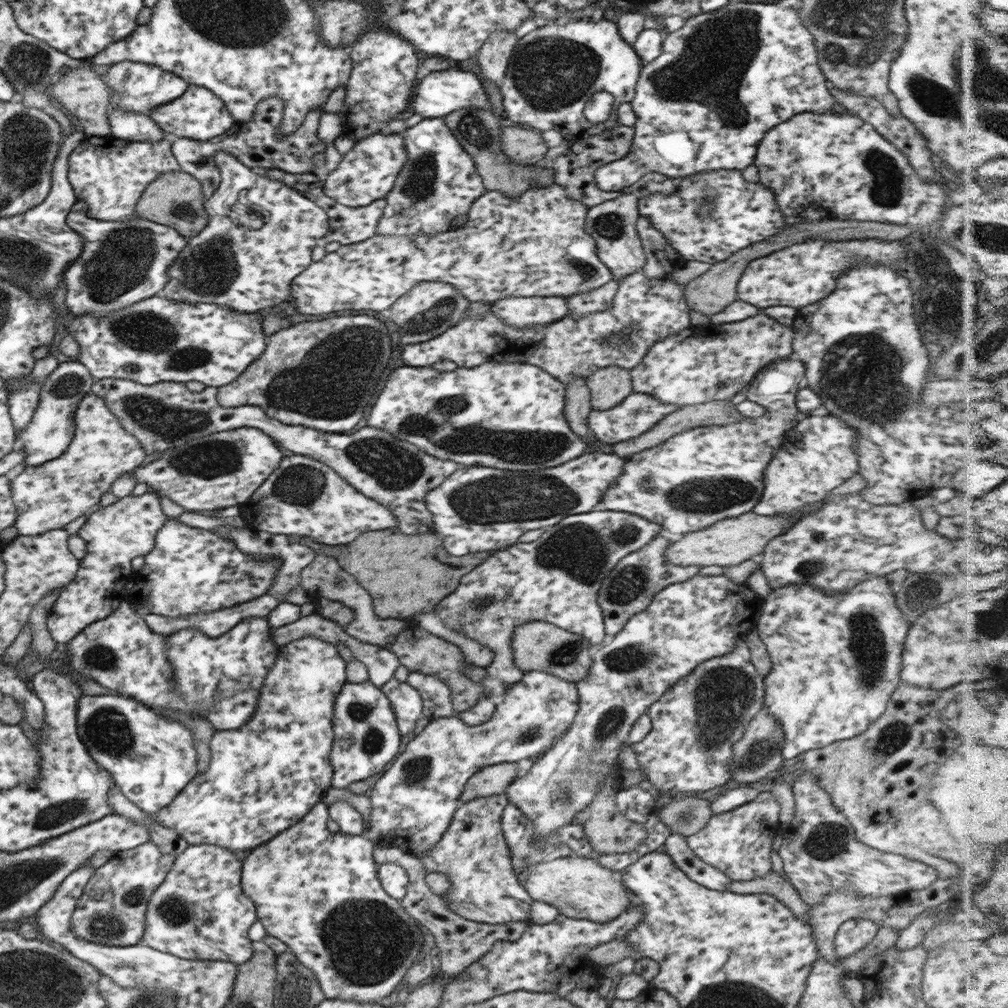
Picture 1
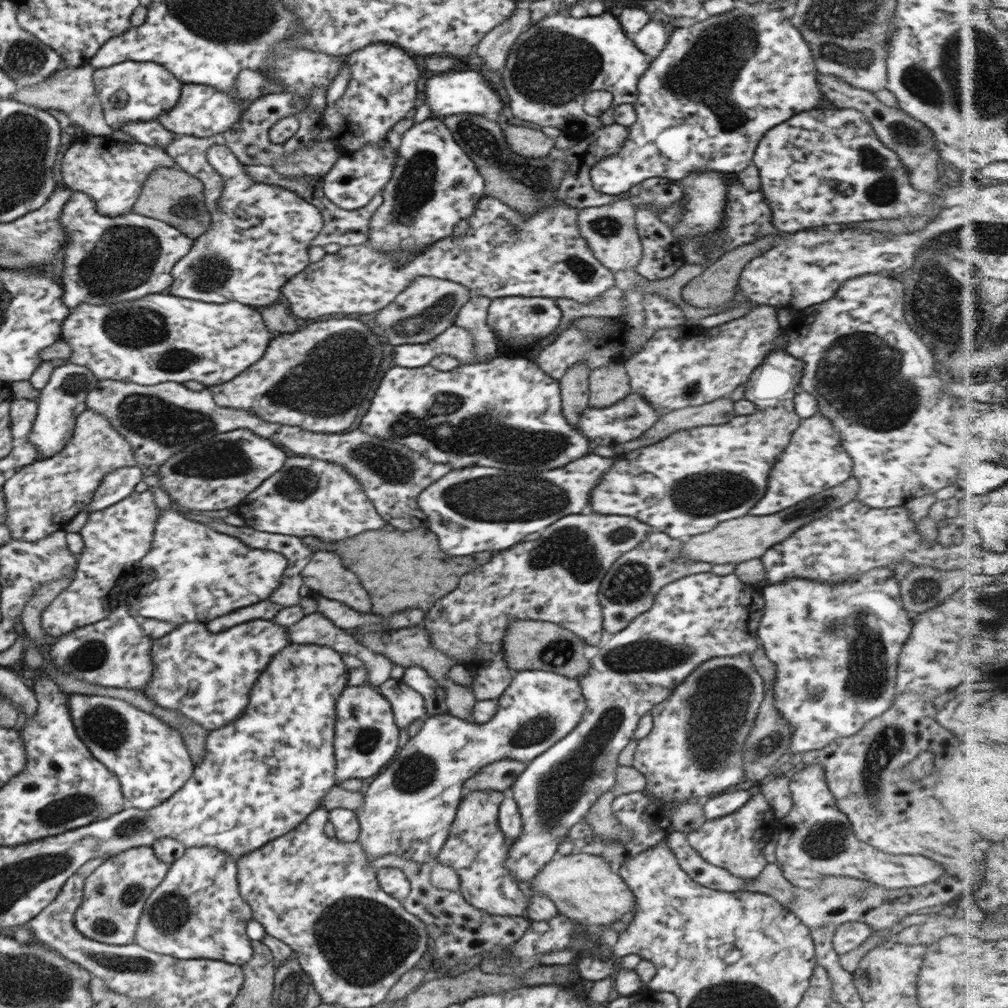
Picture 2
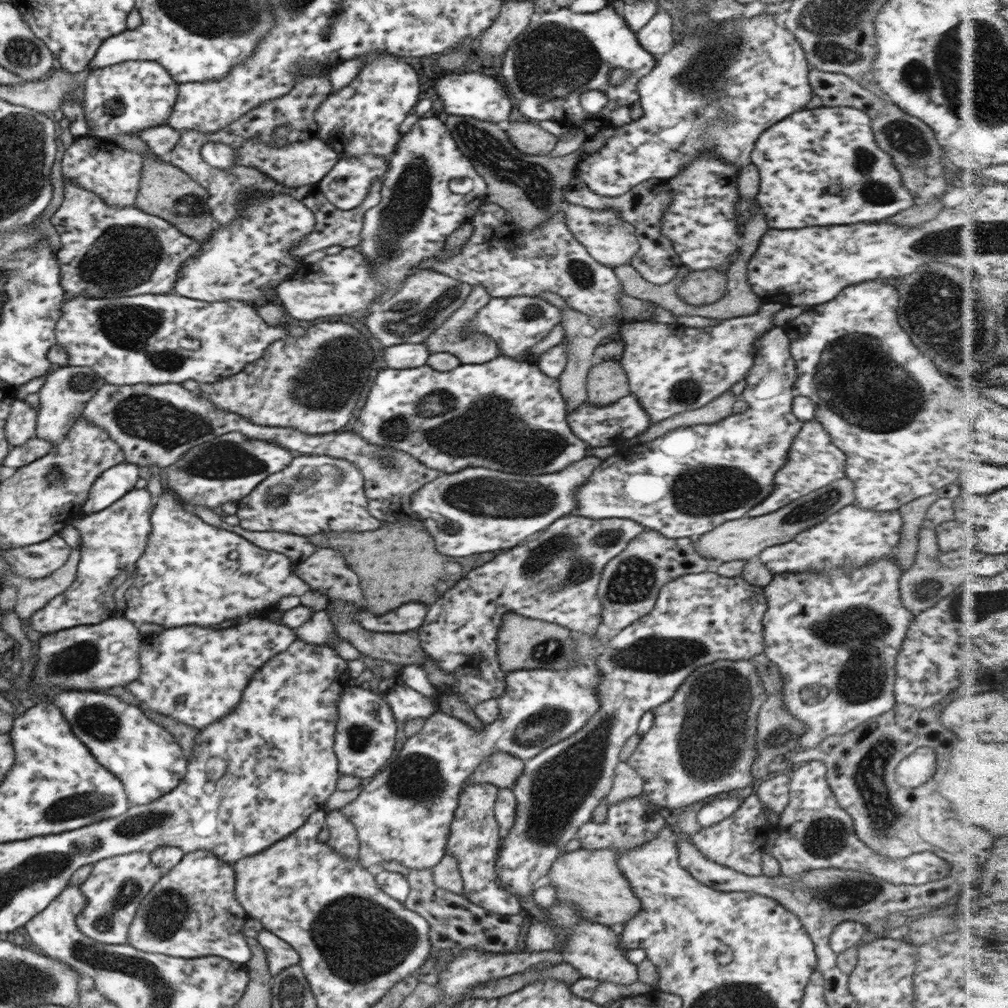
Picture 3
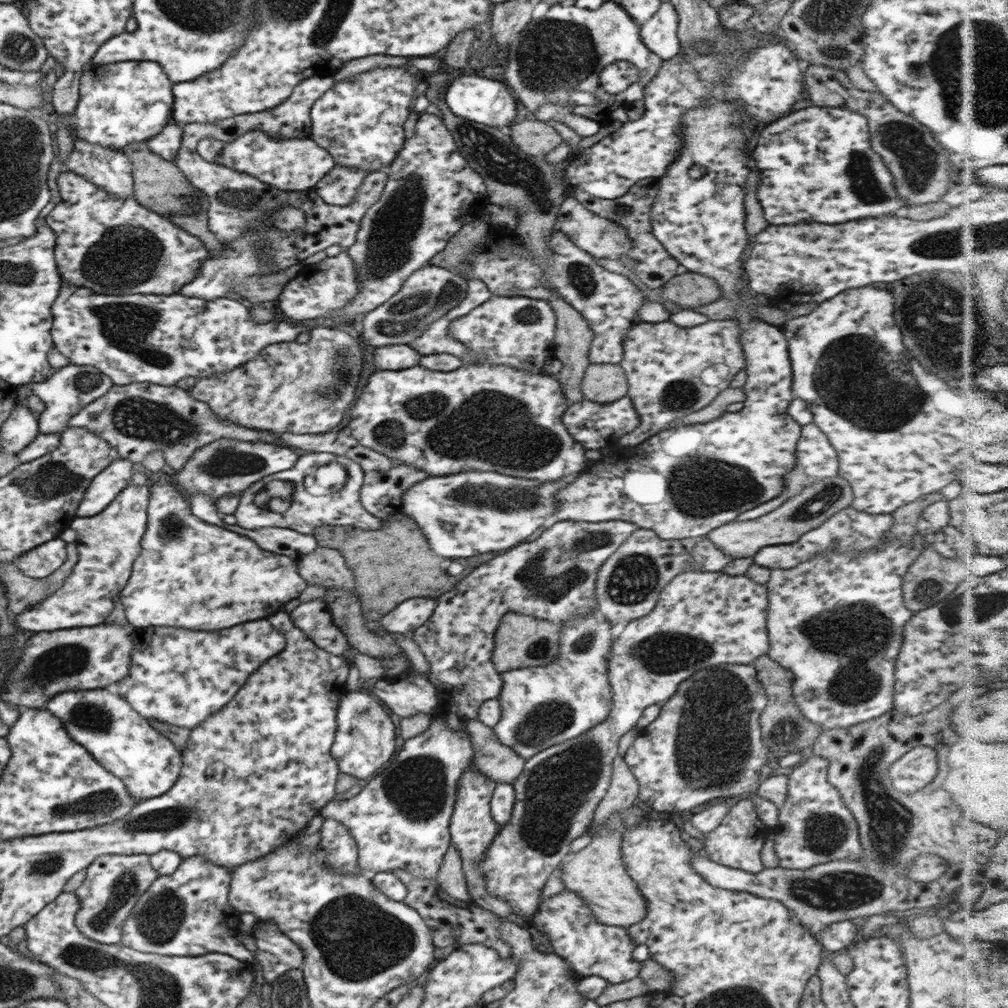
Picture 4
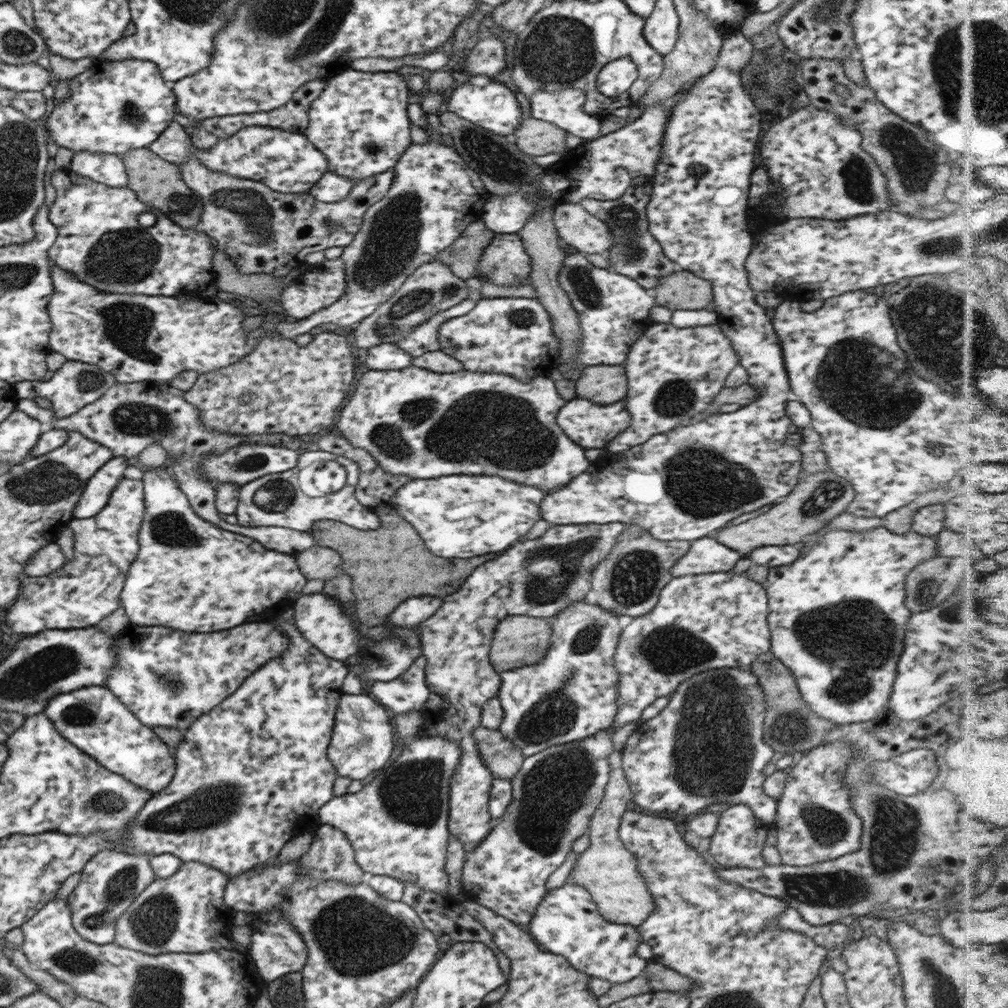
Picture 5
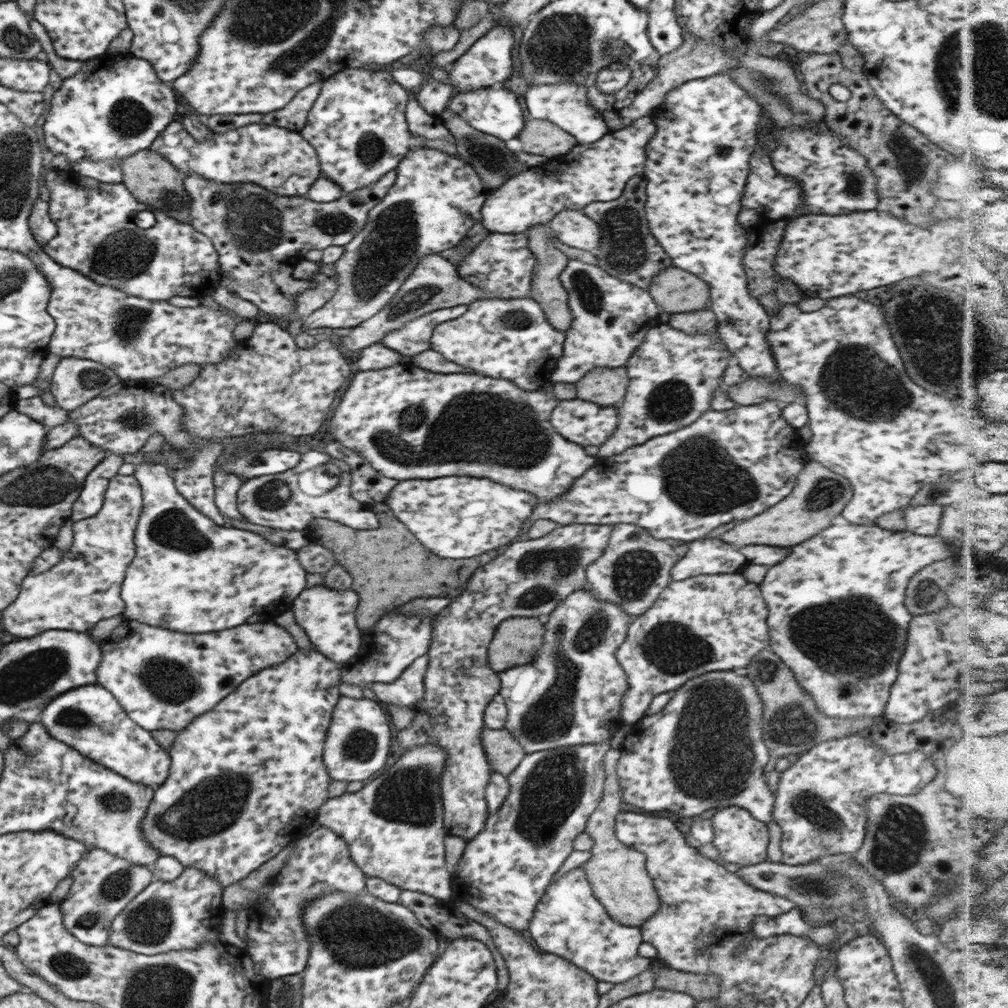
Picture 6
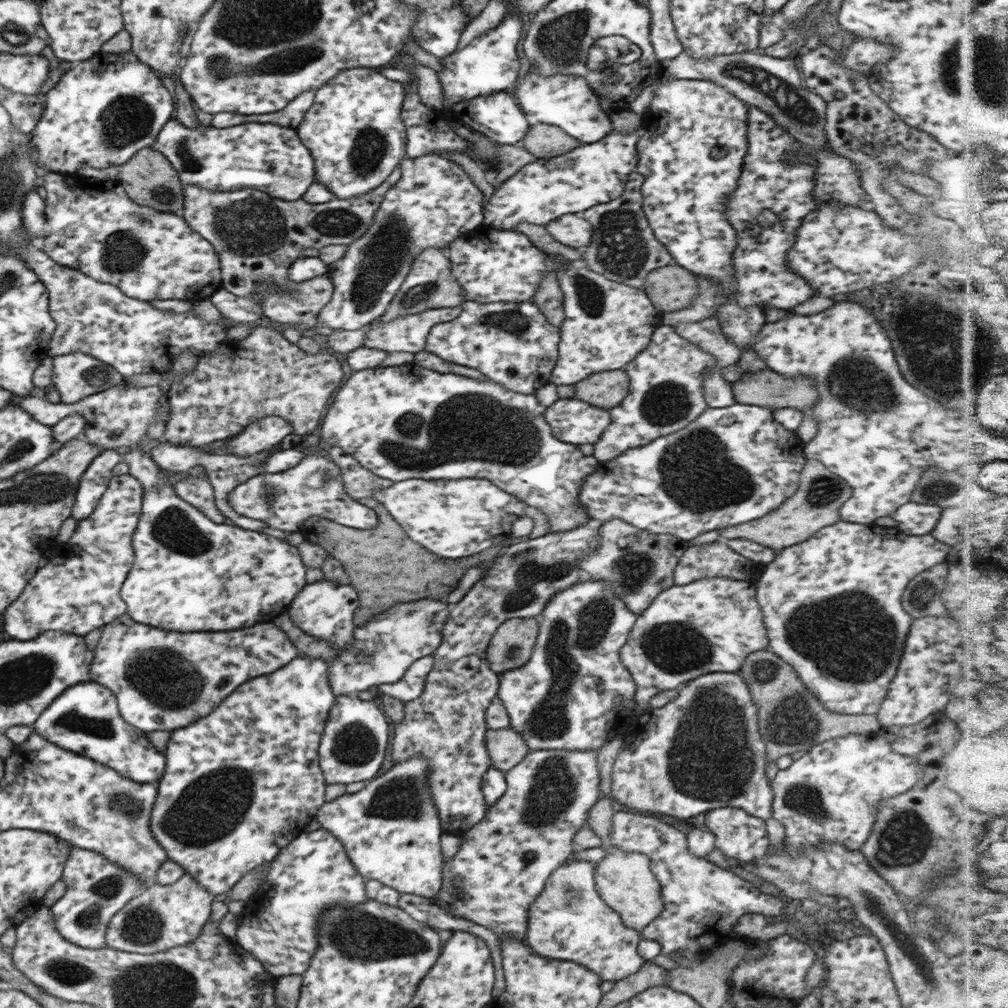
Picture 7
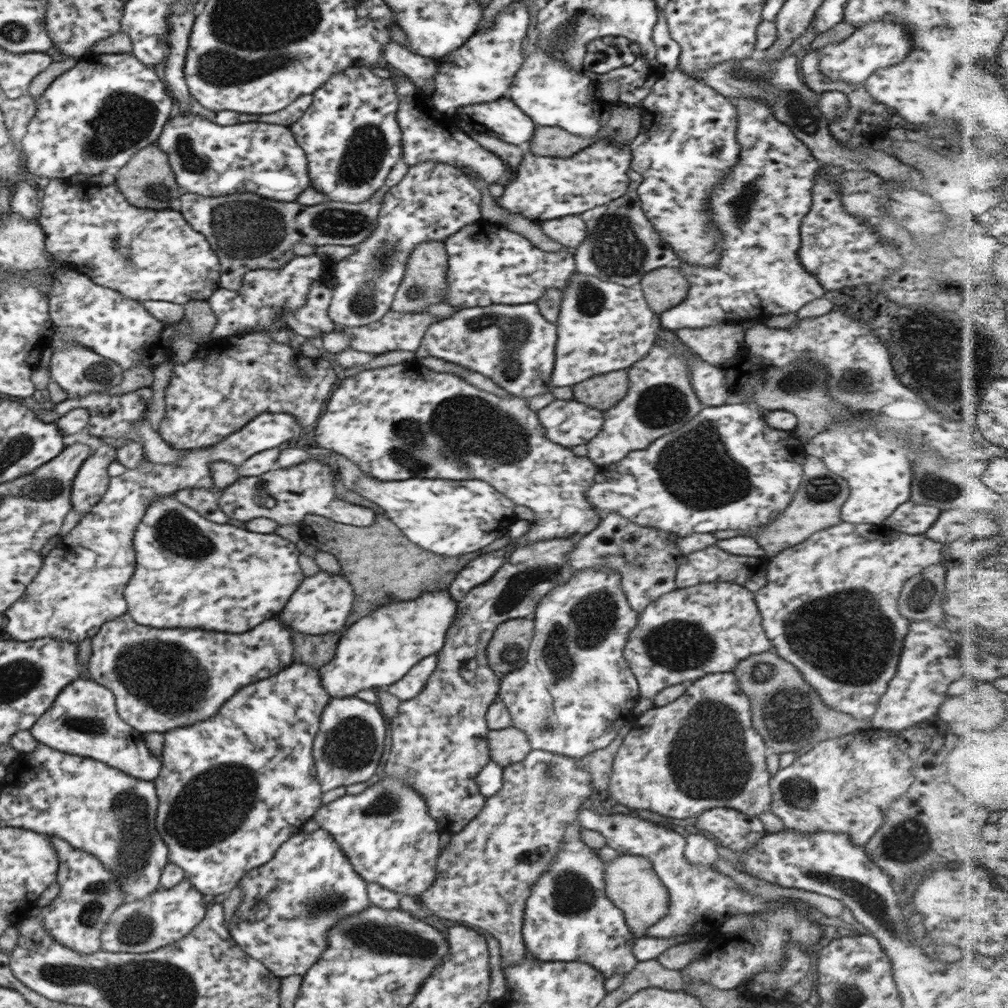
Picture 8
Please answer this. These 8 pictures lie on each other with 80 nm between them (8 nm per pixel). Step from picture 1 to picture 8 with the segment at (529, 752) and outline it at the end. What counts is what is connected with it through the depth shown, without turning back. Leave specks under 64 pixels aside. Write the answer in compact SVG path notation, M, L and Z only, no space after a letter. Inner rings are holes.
M579 569L573 570L572 576L567 581L554 586L547 594L540 598L535 610L531 614L534 621L534 635L526 652L525 665L521 669L510 671L500 675L497 699L505 706L511 719L512 726L526 734L530 748L533 750L544 750L553 754L562 754L567 758L580 759L593 750L605 748L617 734L618 728L623 724L632 721L632 708L638 702L638 685L632 676L626 662L623 659L622 651L627 643L629 631L636 625L638 615L627 602L627 597L622 591L621 577L613 569ZM384 777L359 794L345 794L322 804L311 820L332 836L366 883L374 882L399 896L417 897L436 878L441 832L428 815L424 800L405 781Z

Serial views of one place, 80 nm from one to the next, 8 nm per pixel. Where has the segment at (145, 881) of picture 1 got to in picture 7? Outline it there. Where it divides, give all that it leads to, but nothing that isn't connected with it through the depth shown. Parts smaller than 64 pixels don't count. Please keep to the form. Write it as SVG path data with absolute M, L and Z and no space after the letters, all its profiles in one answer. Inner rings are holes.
M77 847L69 849L60 881L65 883L65 892L48 907L55 930L67 942L89 949L104 947L107 923L145 885L136 876L119 868L114 862L109 862L101 854Z

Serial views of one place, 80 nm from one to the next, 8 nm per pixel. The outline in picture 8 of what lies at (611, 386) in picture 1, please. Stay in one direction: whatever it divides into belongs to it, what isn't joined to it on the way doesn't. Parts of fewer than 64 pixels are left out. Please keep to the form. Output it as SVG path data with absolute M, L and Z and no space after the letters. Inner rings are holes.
M626 369L611 371L574 384L572 398L604 412L625 396L627 387Z

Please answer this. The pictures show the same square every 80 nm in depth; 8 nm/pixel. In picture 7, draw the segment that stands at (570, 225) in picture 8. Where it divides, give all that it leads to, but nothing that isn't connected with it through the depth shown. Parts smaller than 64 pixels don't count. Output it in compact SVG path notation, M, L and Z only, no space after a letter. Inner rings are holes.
M577 213L562 214L544 227L553 240L571 248L580 250L591 240L591 225Z

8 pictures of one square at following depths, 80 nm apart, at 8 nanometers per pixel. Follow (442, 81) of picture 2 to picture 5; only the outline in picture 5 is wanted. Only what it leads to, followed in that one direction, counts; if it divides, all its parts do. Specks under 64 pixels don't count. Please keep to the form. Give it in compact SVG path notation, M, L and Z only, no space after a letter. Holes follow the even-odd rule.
M493 80L488 85L481 87L468 82L455 87L447 98L444 109L477 126L483 126L483 128L489 129L489 132L499 136L513 133L521 121L521 112L515 101L514 93L502 83Z

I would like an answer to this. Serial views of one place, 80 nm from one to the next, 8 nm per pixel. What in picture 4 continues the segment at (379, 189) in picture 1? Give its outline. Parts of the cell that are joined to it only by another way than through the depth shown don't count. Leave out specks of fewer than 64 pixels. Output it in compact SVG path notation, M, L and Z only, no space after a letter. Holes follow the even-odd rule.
M334 166L314 185L315 193L325 204L345 206L355 200L357 188L369 173L359 169Z

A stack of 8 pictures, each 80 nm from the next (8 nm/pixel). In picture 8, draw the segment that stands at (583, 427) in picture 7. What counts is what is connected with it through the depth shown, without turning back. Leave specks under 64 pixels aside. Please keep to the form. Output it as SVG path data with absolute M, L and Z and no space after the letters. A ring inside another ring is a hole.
M573 398L571 400L554 399L542 409L536 410L536 417L545 429L545 437L565 448L585 445L593 436L596 436L597 431L603 424L602 414L603 411L581 404Z

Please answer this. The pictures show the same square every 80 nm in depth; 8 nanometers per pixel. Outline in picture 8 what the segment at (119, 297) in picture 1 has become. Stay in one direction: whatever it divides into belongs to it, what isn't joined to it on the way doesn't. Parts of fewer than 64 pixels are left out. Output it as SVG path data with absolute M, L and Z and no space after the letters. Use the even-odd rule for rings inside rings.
M49 179L44 191L38 226L45 234L45 250L55 262L66 262L91 282L117 291L123 298L137 301L159 300L181 304L206 301L218 286L220 266L217 255L201 234L194 232L176 209L153 210L137 208L125 201L115 184L95 187L89 182L65 184L63 179Z

